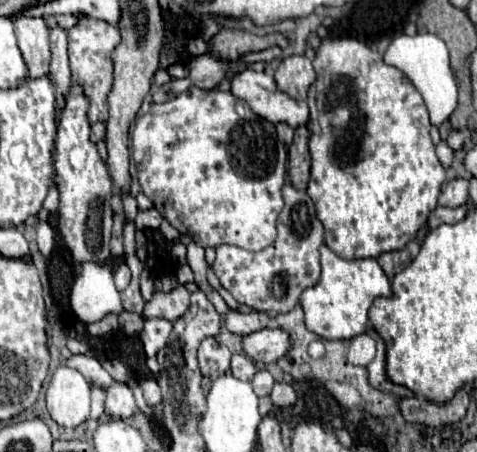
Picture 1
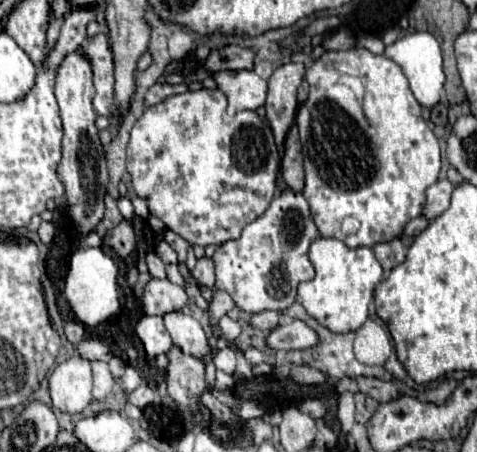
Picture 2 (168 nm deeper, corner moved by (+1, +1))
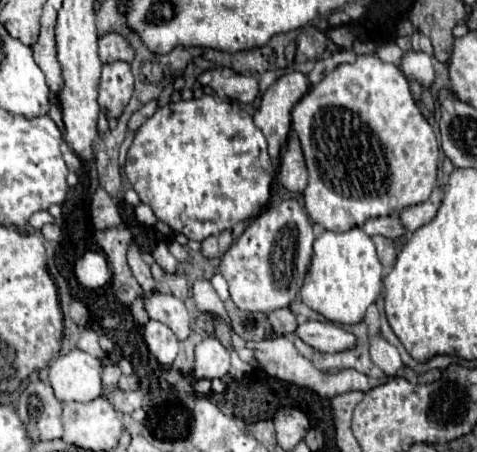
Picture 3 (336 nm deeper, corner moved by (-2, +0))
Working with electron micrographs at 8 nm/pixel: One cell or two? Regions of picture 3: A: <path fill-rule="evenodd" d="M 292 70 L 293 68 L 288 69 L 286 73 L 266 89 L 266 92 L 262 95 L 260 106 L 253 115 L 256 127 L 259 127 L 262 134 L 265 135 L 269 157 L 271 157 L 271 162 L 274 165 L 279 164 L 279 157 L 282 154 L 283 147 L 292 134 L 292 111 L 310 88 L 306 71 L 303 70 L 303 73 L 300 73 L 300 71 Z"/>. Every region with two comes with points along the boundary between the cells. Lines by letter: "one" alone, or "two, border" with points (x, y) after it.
A: one

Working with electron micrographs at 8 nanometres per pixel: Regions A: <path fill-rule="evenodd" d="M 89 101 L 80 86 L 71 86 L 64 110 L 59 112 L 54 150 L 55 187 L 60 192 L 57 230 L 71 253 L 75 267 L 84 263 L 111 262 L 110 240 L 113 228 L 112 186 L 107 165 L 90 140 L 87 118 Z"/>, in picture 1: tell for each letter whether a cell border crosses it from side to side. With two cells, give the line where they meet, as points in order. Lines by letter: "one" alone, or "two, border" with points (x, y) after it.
A: one

